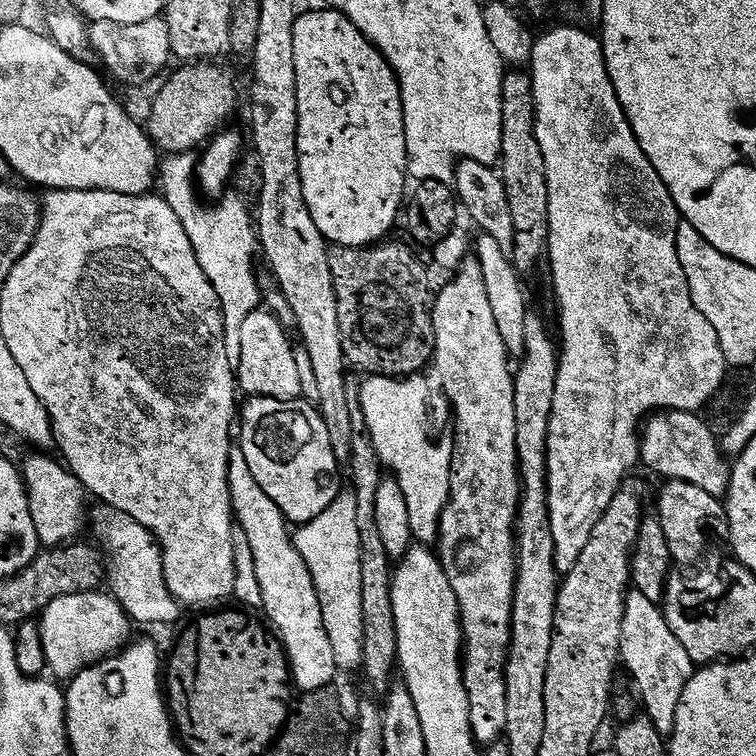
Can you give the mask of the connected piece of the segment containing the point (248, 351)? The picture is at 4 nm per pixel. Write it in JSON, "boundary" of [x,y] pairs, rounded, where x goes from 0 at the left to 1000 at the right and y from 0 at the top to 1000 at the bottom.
{"boundary":[[[340,405],[325,415],[320,433],[315,437],[315,479],[310,483],[310,496],[316,517],[335,524],[369,524],[392,526],[398,522],[393,484],[385,467],[388,451],[381,451],[377,430],[370,427],[365,414],[349,405]]]}

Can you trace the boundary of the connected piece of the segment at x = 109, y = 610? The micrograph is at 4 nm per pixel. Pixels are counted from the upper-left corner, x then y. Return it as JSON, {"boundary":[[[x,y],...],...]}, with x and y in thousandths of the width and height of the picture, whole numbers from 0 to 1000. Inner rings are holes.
{"boundary":[[[138,780],[99,783],[71,791],[57,810],[52,811],[50,824],[61,884],[65,890],[70,889],[70,896],[94,897],[118,878],[126,878],[138,869],[160,861],[172,847],[169,811],[152,788]]]}

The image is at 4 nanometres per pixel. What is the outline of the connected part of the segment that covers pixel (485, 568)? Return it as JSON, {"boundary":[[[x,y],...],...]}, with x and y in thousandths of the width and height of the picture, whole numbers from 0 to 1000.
{"boundary":[[[619,336],[604,349],[598,365],[582,386],[575,388],[571,398],[571,435],[574,437],[574,481],[582,485],[590,507],[598,512],[598,540],[603,544],[603,562],[598,566],[595,586],[598,607],[593,615],[593,661],[582,677],[582,696],[579,700],[579,734],[582,745],[587,747],[587,758],[593,761],[595,775],[603,787],[608,803],[608,833],[611,837],[611,888],[614,892],[614,911],[619,915],[619,948],[624,960],[624,972],[636,985],[644,987],[652,979],[663,978],[669,955],[669,907],[667,906],[667,876],[672,872],[672,853],[677,844],[677,782],[683,774],[683,668],[688,665],[688,626],[683,616],[683,581],[680,579],[680,511],[677,509],[679,488],[672,487],[675,472],[667,462],[664,442],[659,442],[659,430],[653,426],[653,415],[648,411],[648,394],[643,394],[643,378],[638,370],[638,357],[628,337]]]}

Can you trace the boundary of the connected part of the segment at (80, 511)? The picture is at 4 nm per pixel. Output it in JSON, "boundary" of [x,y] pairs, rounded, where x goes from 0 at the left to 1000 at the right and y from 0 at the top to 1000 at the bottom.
{"boundary":[[[42,595],[42,599],[29,612],[29,628],[32,646],[37,649],[37,668],[40,669],[40,685],[45,690],[48,713],[58,722],[79,722],[94,716],[95,709],[106,698],[106,687],[112,687],[111,656],[114,647],[106,639],[106,634],[91,624],[89,618],[78,607],[67,608],[57,603],[57,597]]]}

